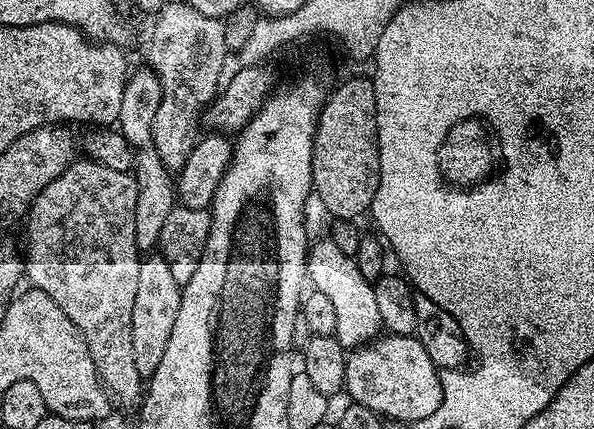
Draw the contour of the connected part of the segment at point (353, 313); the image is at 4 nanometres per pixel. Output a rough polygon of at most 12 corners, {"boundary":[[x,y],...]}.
{"boundary":[[329,238],[314,241],[307,280],[354,350],[380,335],[374,283]]}

